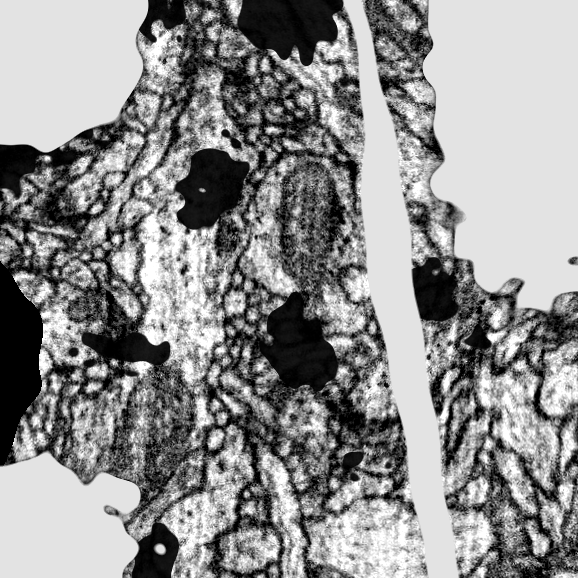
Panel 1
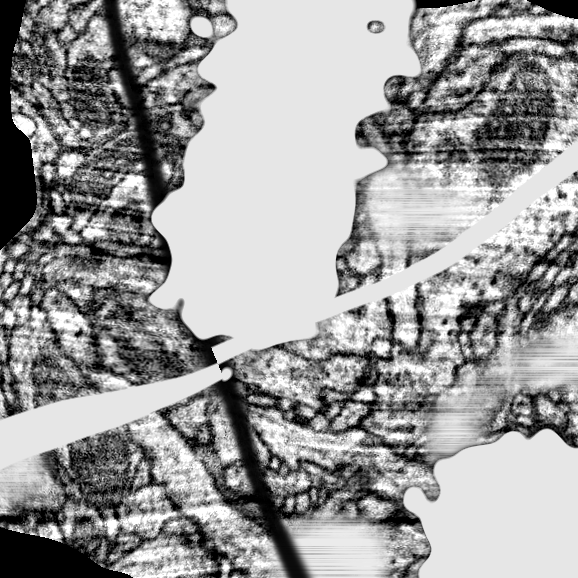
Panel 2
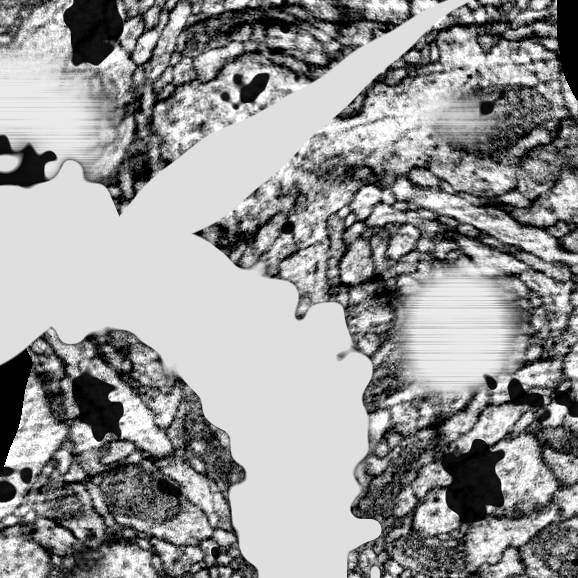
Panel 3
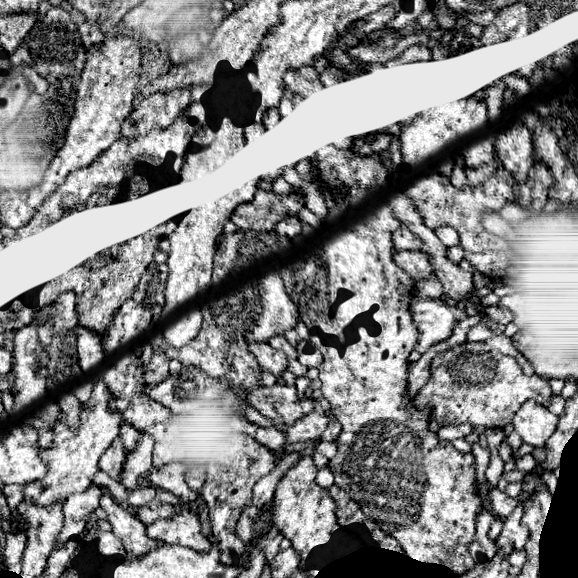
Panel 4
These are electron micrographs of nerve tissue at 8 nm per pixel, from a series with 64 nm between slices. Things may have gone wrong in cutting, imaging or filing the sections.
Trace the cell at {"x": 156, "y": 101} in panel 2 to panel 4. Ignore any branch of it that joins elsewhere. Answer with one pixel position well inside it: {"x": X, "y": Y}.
{"x": 132, "y": 532}

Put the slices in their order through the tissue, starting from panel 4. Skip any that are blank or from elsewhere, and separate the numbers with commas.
4, 1, 3, 2

